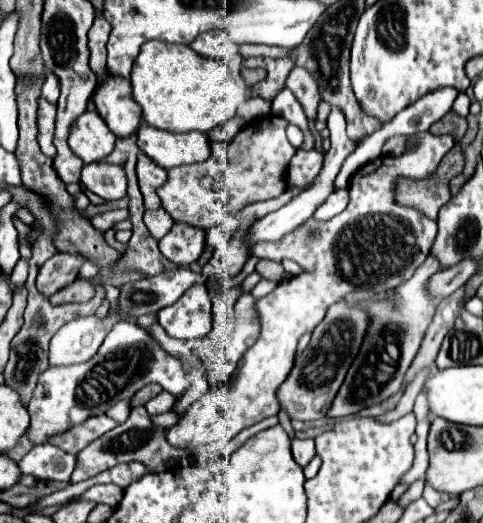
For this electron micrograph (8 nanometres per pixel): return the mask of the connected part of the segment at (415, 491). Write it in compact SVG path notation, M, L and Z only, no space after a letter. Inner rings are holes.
M423 478L421 480L417 480L417 482L413 482L411 484L411 488L401 496L401 500L399 500L399 504L403 504L403 506L407 506L411 500L415 500L415 498L419 498L421 496L421 490L423 490Z

